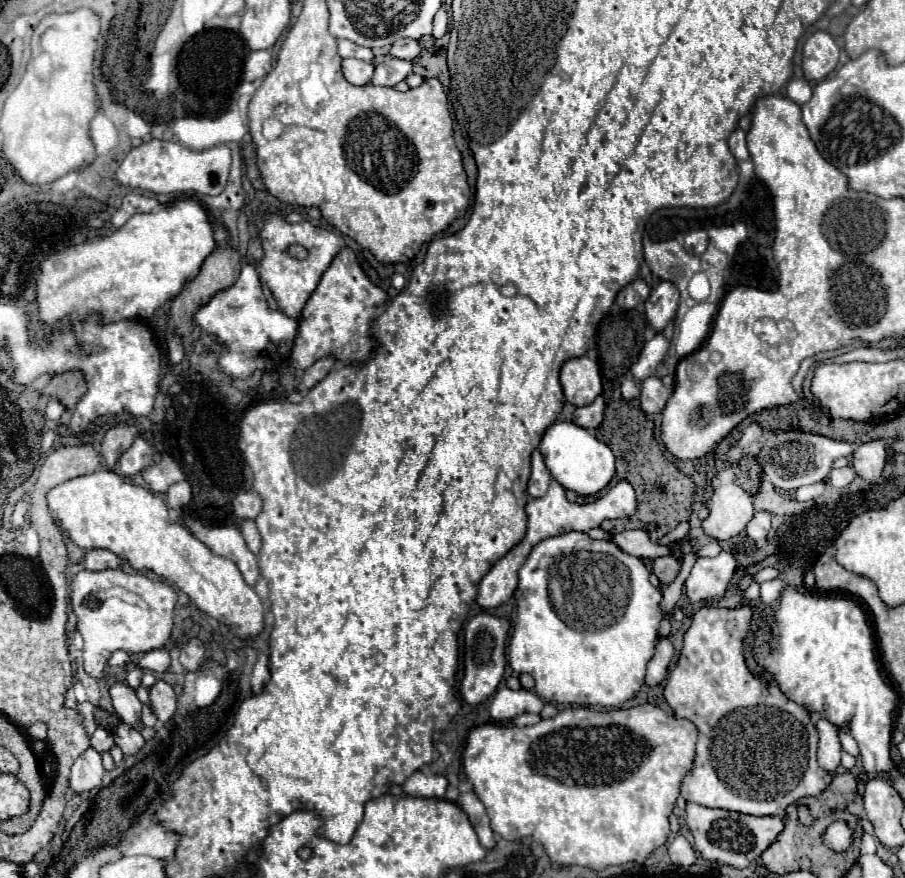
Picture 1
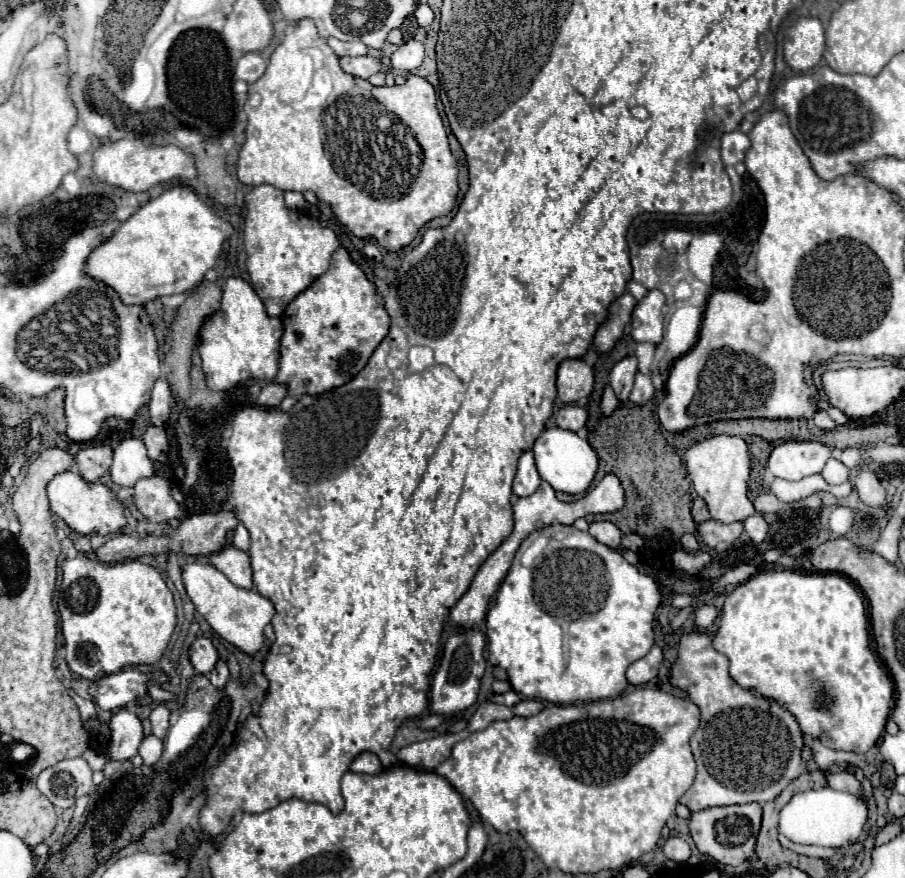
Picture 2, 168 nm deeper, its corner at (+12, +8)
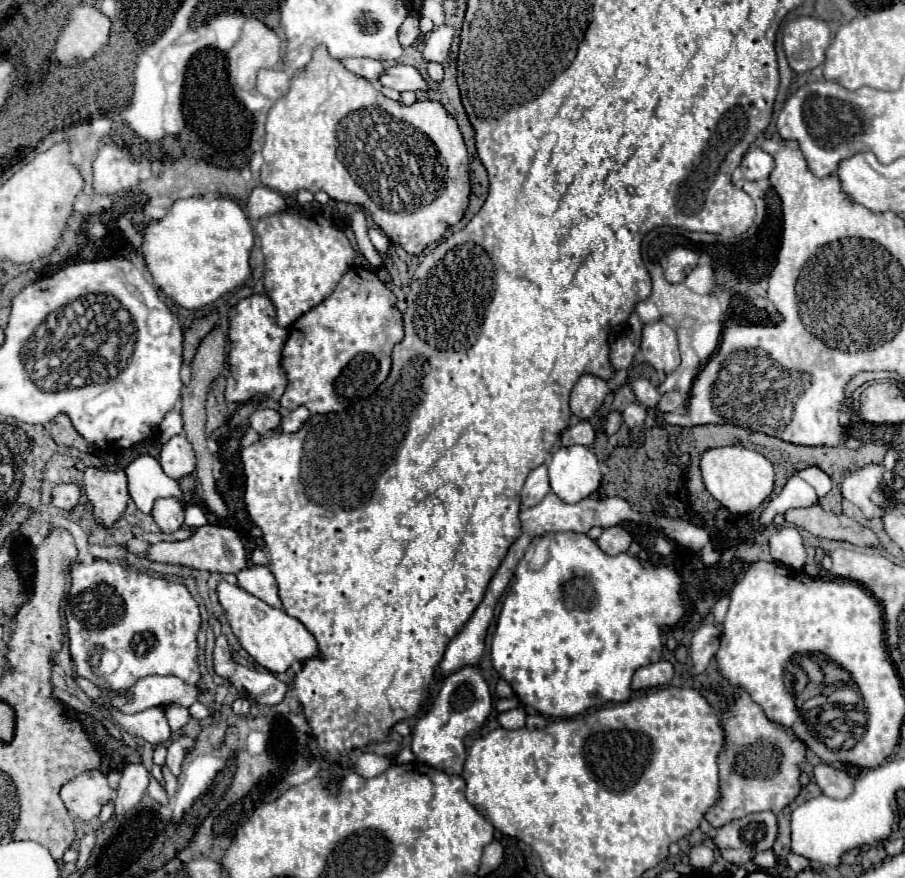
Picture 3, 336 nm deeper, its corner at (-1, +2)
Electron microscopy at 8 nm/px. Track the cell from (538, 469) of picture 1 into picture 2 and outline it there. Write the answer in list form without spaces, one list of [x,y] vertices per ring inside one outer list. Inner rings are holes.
[[[524,452],[518,460],[518,472],[512,482],[512,494],[516,496],[530,496],[540,486],[540,474],[534,464],[532,452]]]

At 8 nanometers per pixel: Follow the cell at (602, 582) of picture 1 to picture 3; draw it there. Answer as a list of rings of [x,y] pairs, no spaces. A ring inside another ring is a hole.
[[[577,532],[555,534],[551,560],[539,572],[527,570],[529,560],[519,562],[515,582],[497,618],[491,644],[495,670],[513,686],[525,706],[543,716],[573,718],[587,708],[601,708],[603,702],[627,702],[635,670],[661,658],[661,628],[677,624],[685,614],[679,574],[665,566],[647,570],[627,552],[609,556],[595,540]]]

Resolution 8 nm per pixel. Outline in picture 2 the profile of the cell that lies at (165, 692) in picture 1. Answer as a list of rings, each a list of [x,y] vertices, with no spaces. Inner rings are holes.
[[[158,704],[154,706],[152,714],[150,714],[150,722],[152,722],[152,734],[160,740],[164,740],[166,736],[166,730],[168,730],[168,718],[170,718],[170,712],[164,704]]]

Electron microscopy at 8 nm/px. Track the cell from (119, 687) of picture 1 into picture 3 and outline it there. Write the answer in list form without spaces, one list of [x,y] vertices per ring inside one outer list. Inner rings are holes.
[[[143,762],[125,764],[121,774],[123,776],[121,776],[121,784],[119,784],[117,798],[115,798],[115,814],[131,810],[141,800],[149,784],[149,770],[145,768]]]

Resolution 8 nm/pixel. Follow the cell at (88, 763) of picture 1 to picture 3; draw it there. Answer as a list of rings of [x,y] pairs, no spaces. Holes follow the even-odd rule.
[[[89,770],[69,780],[61,788],[61,800],[71,816],[77,816],[83,822],[97,818],[101,806],[111,800],[115,790],[109,788],[107,778],[99,770]]]

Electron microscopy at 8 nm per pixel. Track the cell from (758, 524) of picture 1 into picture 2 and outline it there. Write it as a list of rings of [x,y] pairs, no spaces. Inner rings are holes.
[[[756,512],[750,518],[746,518],[744,520],[744,528],[746,528],[746,534],[752,538],[754,544],[762,544],[766,540],[766,536],[768,536],[768,524],[762,518],[760,512]]]

